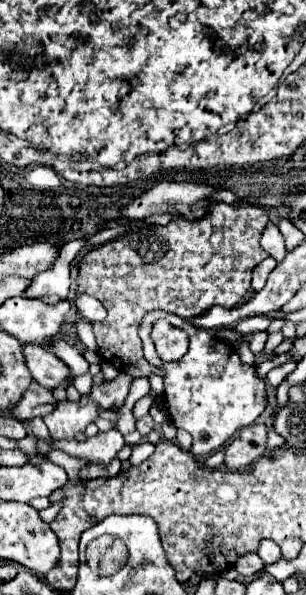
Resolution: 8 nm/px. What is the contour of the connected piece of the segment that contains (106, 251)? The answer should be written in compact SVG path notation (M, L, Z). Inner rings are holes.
M214 202L210 214L202 220L186 220L176 216L166 226L142 226L136 232L128 232L116 240L110 240L94 250L90 250L80 260L80 274L76 294L90 294L98 298L106 308L106 318L102 324L92 324L98 354L102 360L108 360L120 372L128 372L134 378L148 377L151 374L162 377L161 369L153 367L144 359L143 347L138 338L138 322L144 314L154 308L174 312L186 320L202 316L212 306L236 308L244 302L244 296L250 290L252 270L268 258L268 252L260 246L260 236L268 226L268 216L264 208L258 206L228 206L224 202Z

